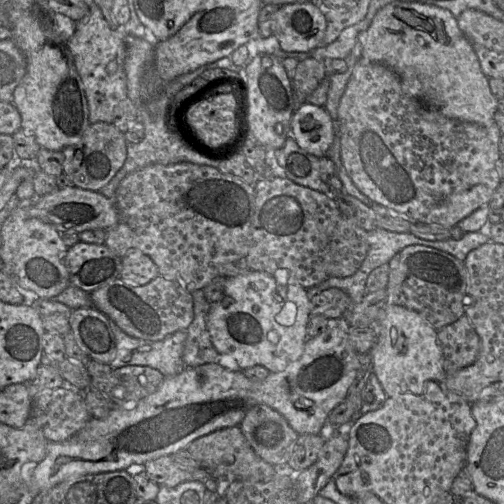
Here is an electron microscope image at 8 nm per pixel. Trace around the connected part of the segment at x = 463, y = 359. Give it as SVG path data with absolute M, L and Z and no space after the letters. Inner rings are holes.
M465 315L439 329L437 340L442 348L446 375L457 373L473 364L478 358L480 339Z

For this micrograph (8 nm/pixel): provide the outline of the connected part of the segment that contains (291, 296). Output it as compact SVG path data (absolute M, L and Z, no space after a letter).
M249 270L228 277L223 294L208 313L212 344L220 354L233 357L241 371L260 365L270 373L282 372L303 353L312 316L310 299L301 285L281 285L266 272Z

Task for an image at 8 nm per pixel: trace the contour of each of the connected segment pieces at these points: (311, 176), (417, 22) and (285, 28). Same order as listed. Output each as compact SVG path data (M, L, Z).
M306 153L306 156L310 162L309 174L301 177L294 175L291 171L286 171L286 178L298 185L311 188L312 190L316 190L324 194L330 194L328 180L336 174L333 161L327 156L317 158L309 153Z
M396 1L384 6L373 18L370 26L357 37L361 45L361 59L381 63L392 69L400 78L404 92L426 107L447 118L464 122L491 125L497 111L497 100L482 72L476 53L450 11L418 2Z
M317 3L286 4L272 16L272 34L284 52L311 52L321 46L325 15Z

